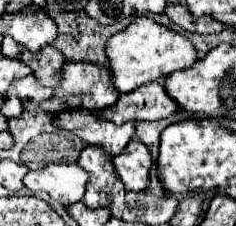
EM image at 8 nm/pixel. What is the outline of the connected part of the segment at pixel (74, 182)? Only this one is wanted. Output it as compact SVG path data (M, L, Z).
M48 164L42 170L30 170L24 178L24 184L30 192L48 192L52 200L62 206L80 202L84 196L84 186L88 182L88 174L78 164Z

